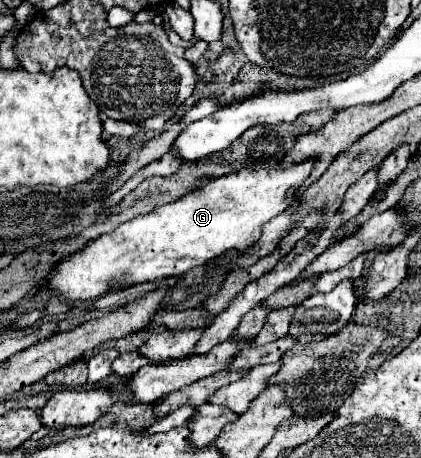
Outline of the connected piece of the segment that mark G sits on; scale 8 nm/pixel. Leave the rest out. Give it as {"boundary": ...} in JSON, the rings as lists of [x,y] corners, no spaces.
{"boundary":[[[314,157],[286,169],[244,167],[212,179],[174,203],[122,223],[112,233],[98,237],[82,251],[70,255],[56,267],[48,287],[68,301],[86,301],[112,291],[118,281],[130,287],[162,277],[180,277],[188,269],[206,265],[232,249],[246,253],[260,239],[264,223],[292,205],[296,191],[312,173],[312,165]]]}

